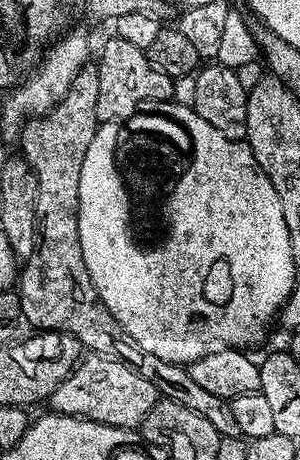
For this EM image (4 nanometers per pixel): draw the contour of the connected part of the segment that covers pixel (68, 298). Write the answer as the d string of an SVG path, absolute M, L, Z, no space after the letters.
M94 64L84 65L77 79L73 79L65 99L61 99L42 117L32 117L23 126L23 134L18 140L18 144L23 145L21 155L37 175L39 220L39 246L32 257L26 258L17 278L22 320L36 325L34 328L39 331L73 335L83 344L84 350L94 356L125 363L125 367L137 371L141 379L149 379L160 398L181 403L181 407L189 407L189 411L197 411L197 415L209 419L209 423L217 427L220 437L240 436L230 404L193 383L184 366L141 351L125 327L121 327L105 303L101 303L93 287L93 279L89 279L85 255L81 255L79 188L85 151L89 151L89 143L93 143L93 135L101 124L97 119L98 78L99 70Z

